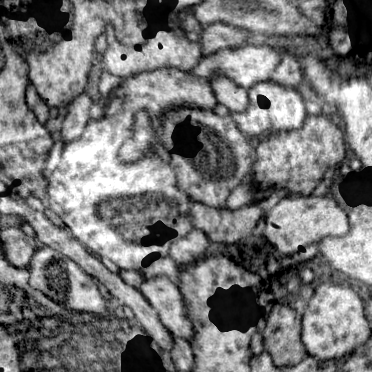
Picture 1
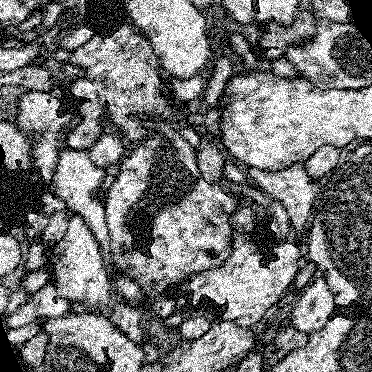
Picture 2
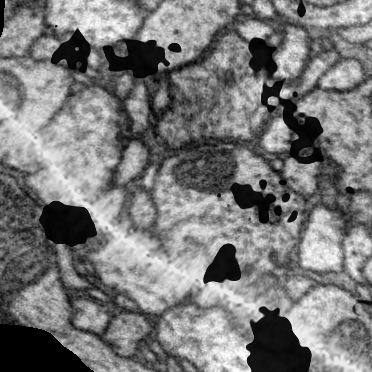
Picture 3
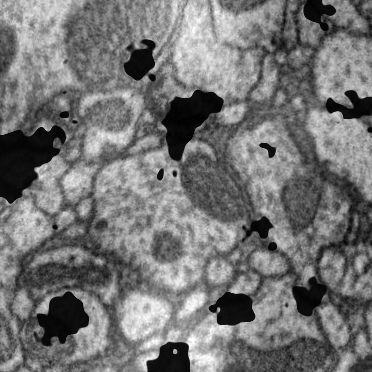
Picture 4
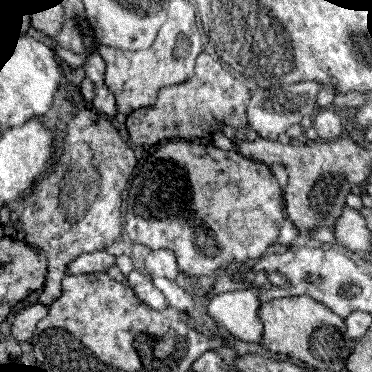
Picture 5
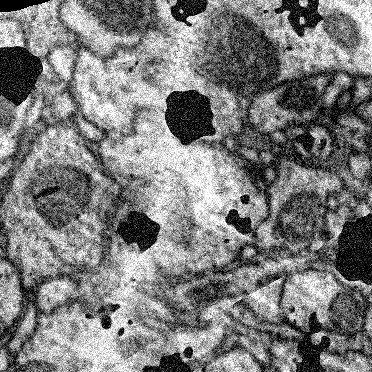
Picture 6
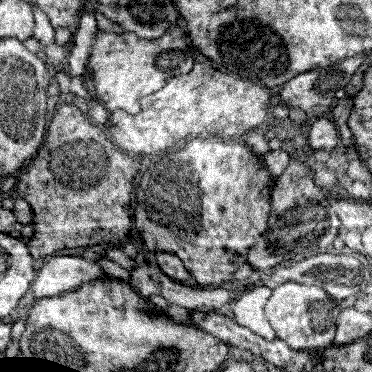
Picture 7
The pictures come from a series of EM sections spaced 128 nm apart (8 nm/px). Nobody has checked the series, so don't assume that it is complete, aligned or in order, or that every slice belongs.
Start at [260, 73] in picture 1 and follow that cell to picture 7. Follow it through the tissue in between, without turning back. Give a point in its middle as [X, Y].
[173, 266]

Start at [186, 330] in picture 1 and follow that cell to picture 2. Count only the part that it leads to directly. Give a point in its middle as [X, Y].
[295, 190]

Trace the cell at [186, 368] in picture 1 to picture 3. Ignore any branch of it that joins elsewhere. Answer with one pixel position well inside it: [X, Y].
[54, 191]

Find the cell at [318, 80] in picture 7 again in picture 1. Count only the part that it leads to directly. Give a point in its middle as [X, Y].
[89, 185]

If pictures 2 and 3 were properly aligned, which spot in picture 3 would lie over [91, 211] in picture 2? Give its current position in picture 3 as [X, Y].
[307, 192]

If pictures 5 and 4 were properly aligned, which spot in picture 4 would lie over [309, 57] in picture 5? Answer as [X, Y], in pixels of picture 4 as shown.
[59, 50]

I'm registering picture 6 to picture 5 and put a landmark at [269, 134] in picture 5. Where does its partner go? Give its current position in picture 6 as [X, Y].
[256, 136]

